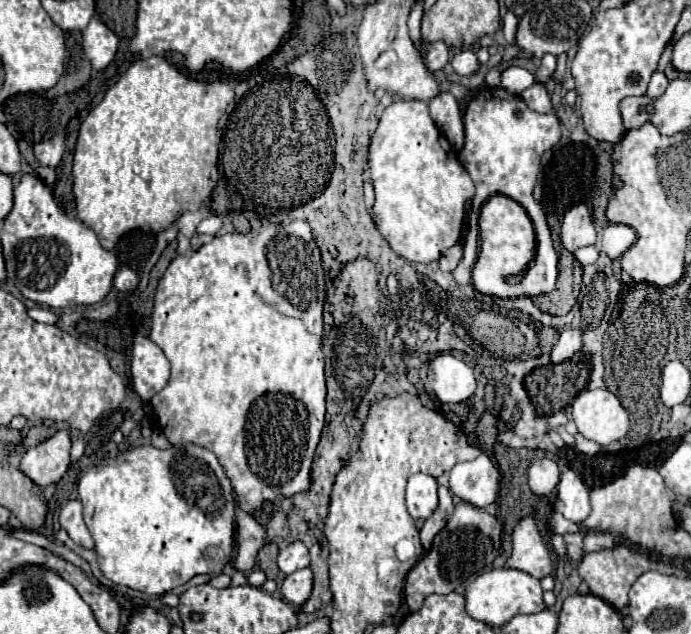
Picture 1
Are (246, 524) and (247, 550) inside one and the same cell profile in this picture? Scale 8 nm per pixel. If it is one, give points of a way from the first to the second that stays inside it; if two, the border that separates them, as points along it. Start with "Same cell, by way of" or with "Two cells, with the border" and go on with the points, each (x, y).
Same cell, by way of (242, 537)

